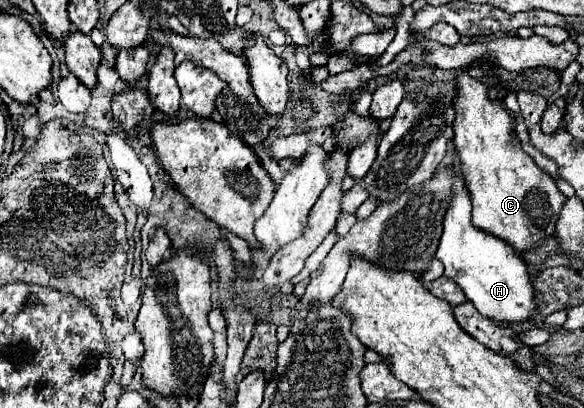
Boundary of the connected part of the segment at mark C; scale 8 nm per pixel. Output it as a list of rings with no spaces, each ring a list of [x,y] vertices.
[[[495,64],[485,66],[483,80],[471,78],[467,68],[457,76],[453,144],[473,202],[471,222],[475,228],[507,242],[515,252],[525,254],[537,248],[545,238],[555,236],[555,226],[567,198],[559,192],[555,180],[523,152],[515,136],[515,118],[505,110],[503,100],[487,98],[487,86],[499,84],[499,80],[489,72],[491,66]]]

